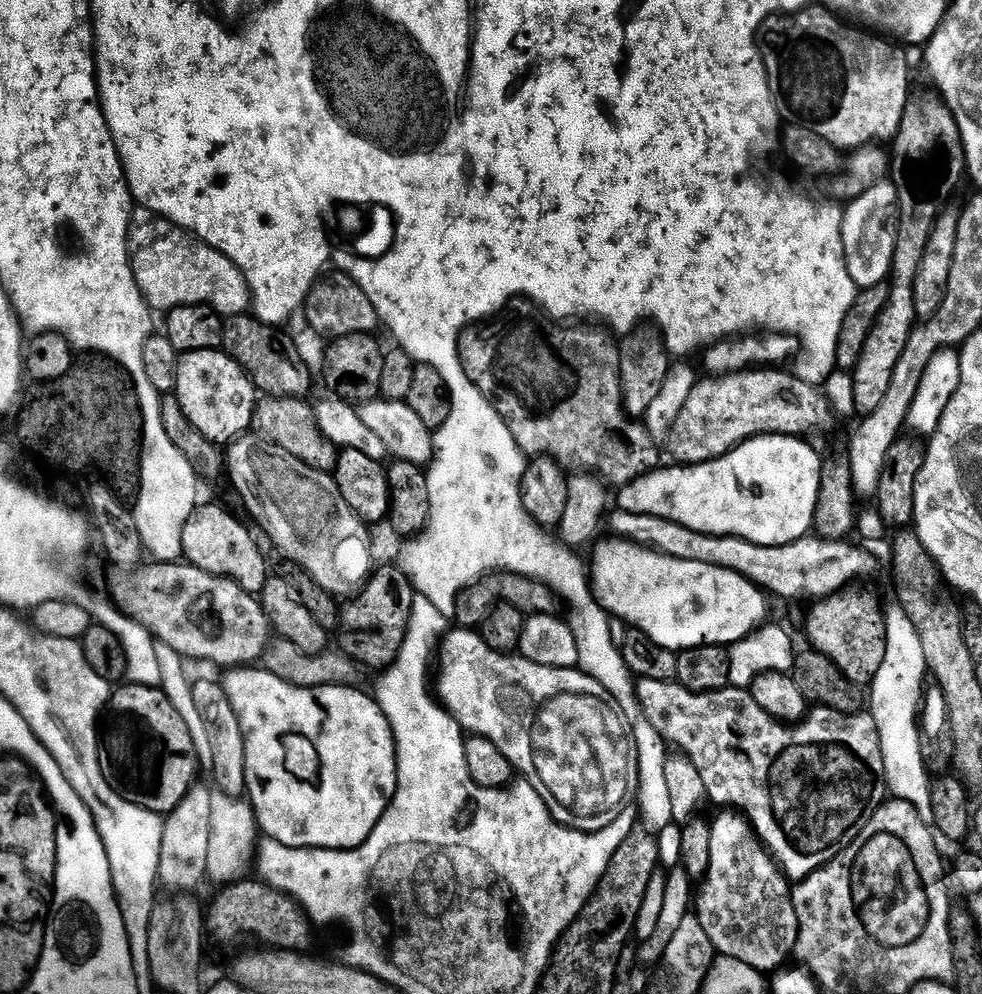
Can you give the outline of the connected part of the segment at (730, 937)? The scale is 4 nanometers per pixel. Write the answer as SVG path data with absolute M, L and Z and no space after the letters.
M736 810L717 812L720 813L710 820L709 866L699 881L700 893L697 891L694 896L694 913L704 931L703 939L712 943L720 956L738 959L757 972L768 974L781 967L780 962L790 956L796 942L796 911L790 895L790 881L772 859L747 816Z

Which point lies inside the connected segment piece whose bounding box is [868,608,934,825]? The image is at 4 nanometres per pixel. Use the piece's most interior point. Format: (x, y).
(896, 689)

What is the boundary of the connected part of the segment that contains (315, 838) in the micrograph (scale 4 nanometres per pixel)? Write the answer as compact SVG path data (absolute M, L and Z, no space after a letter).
M241 666L233 667L231 670L225 671L224 678L222 677L222 685L225 690L226 698L229 699L230 706L233 707L234 714L237 715L241 730L244 732L245 742L245 786L246 796L250 801L253 811L256 813L256 822L259 824L259 831L263 833L269 840L276 840L282 846L287 848L335 848L335 849L352 849L362 846L368 838L370 838L371 831L374 830L379 819L382 818L385 808L389 804L389 799L396 790L396 740L393 736L392 728L388 725L387 718L383 716L383 712L375 699L371 695L368 696L364 692L359 692L356 686L345 686L339 684L338 686L322 686L321 688L299 688L290 682L286 682L282 678L278 678L273 672L265 670L260 666Z

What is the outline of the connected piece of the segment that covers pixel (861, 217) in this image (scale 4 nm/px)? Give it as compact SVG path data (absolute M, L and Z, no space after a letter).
M891 183L889 188L875 184L870 191L855 197L847 210L844 210L844 217L841 219L844 261L847 273L859 289L878 285L891 275L896 258L896 232L889 225L893 219L897 219L897 201L895 184Z

